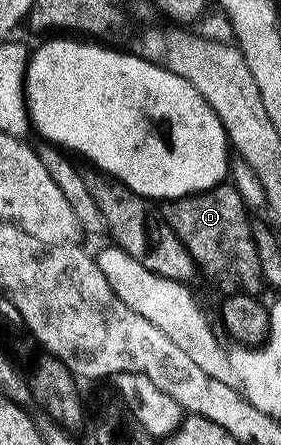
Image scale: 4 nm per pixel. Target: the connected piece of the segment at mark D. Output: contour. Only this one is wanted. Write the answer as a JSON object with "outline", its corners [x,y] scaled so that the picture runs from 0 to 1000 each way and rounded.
{"outline":[[[819,409],[769,413],[726,431],[644,440],[577,461],[580,494],[644,535],[644,544],[694,582],[694,600],[783,647],[783,658],[840,665],[865,656],[904,665],[940,645],[922,611],[915,562],[893,524],[897,497],[879,494],[886,470]]]}

